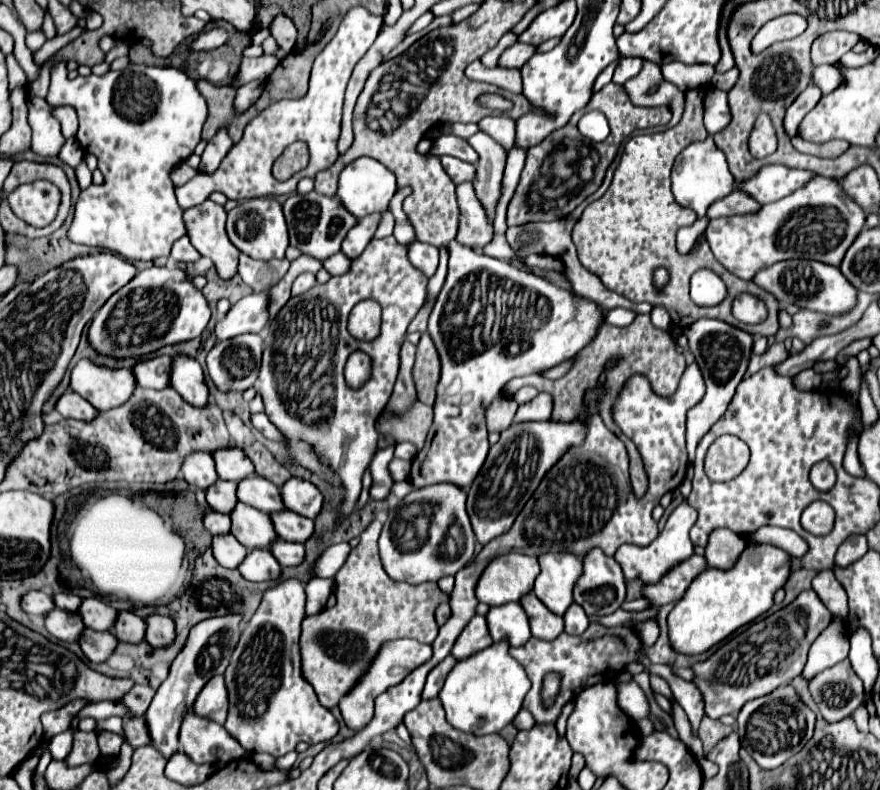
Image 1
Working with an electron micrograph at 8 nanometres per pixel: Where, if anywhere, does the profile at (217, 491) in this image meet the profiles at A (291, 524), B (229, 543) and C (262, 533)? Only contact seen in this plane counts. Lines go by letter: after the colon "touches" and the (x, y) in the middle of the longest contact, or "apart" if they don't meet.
A: apart
B: apart
C: touches (234, 507)

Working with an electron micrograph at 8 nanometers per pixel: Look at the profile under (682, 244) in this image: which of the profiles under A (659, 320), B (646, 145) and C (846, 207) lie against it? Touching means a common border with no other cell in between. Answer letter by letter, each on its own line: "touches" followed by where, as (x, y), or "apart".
A: apart
B: touches (675, 239)
C: touches (706, 226)

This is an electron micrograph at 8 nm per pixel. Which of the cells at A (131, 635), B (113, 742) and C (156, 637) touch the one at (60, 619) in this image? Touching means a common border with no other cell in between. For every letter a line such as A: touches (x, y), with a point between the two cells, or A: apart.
A: apart
B: apart
C: apart

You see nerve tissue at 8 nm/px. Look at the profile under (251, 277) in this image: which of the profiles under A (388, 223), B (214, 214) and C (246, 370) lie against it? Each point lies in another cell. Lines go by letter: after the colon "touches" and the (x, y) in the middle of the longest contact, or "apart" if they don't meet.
A: apart
B: touches (237, 263)
C: apart

